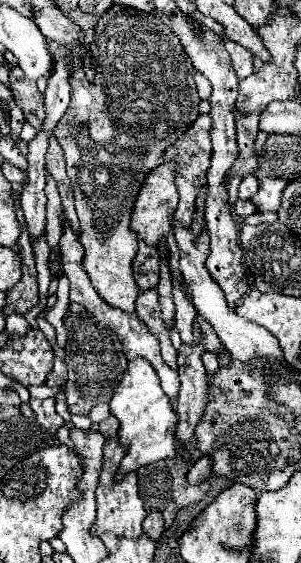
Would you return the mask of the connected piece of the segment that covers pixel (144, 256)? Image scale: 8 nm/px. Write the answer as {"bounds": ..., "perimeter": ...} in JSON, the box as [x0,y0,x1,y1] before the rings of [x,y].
{"bounds":[131,242,159,292],"perimeter":[[[139,242],[137,256],[131,266],[139,292],[147,292],[159,284],[159,252],[155,250],[155,246],[147,246],[145,242]]]}

